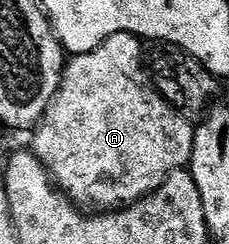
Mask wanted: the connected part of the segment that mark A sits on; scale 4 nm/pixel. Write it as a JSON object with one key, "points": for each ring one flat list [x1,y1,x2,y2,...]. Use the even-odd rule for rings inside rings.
{"points":[[127,32,112,34,96,50,88,54,70,56,66,61,66,67,62,69,62,81,58,92,54,95,54,101,50,109,46,111,40,123,33,129,34,145,32,151,40,163,46,167,55,184,74,201,75,205,82,210,117,210,143,200,148,194,152,194,173,174,173,172,185,169,192,158,192,142,194,141,195,125,173,104,169,104,150,82,150,73,144,67,144,44,141,39]]}

